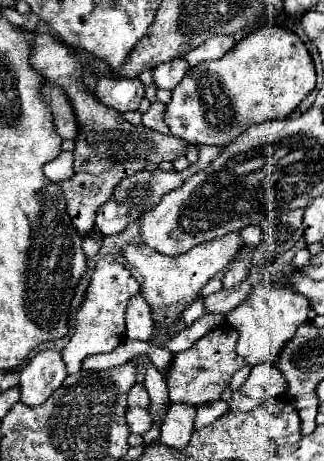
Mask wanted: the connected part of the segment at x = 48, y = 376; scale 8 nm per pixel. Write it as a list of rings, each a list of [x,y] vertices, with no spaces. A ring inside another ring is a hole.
[[[42,349],[38,351],[30,363],[22,369],[20,391],[22,403],[28,407],[36,407],[48,399],[68,375],[66,363],[62,359],[60,349]]]

